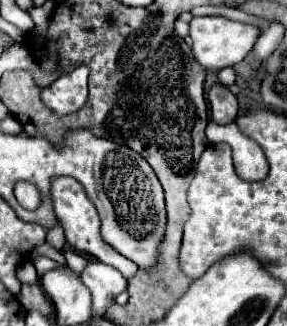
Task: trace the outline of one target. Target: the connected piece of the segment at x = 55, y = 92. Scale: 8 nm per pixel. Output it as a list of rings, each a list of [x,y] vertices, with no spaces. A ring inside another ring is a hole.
[[[89,67],[73,69],[71,73],[61,75],[57,81],[43,89],[43,103],[59,115],[67,115],[81,109],[87,101],[87,75]]]

